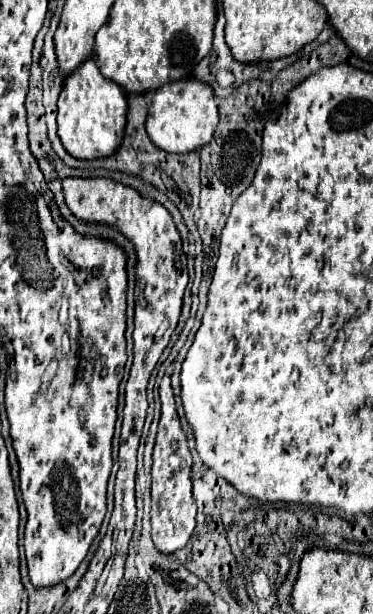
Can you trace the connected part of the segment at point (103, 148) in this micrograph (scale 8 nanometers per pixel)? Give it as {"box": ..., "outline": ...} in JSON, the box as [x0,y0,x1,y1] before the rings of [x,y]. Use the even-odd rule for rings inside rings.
{"box":[57,57,127,159],"outline":[[[93,57],[85,61],[85,65],[81,65],[73,77],[65,77],[57,107],[59,137],[69,155],[77,159],[95,159],[115,153],[115,149],[121,145],[127,117],[127,99],[117,83],[101,75]]]}

